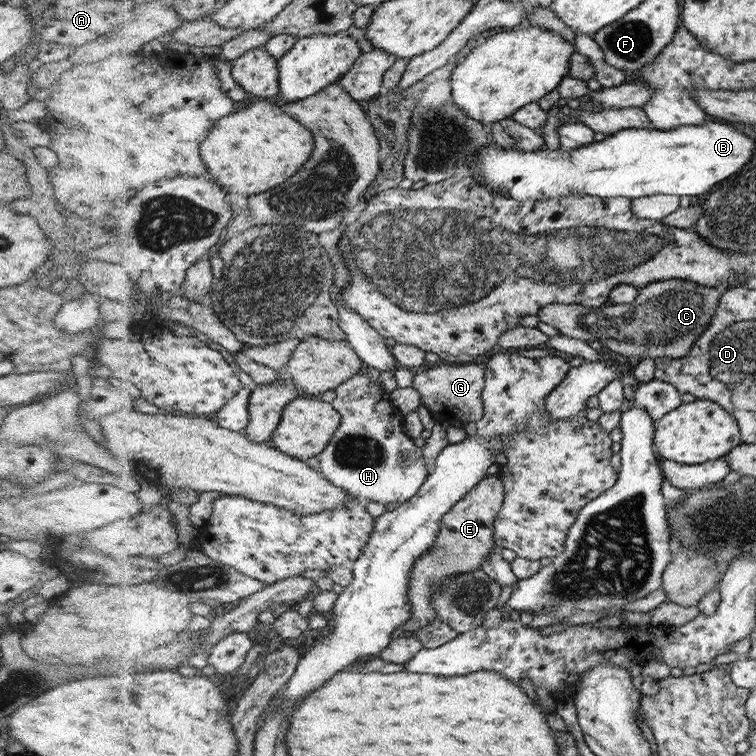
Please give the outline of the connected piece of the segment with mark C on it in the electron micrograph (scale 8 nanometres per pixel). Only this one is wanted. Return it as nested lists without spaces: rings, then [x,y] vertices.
[[[666,280],[654,282],[651,285],[646,285],[640,288],[638,296],[629,305],[621,304],[602,304],[597,307],[589,307],[584,305],[552,303],[551,305],[543,306],[536,314],[540,321],[554,326],[561,335],[582,339],[587,343],[600,342],[604,348],[616,355],[622,355],[628,359],[636,358],[682,358],[691,353],[692,346],[695,345],[698,338],[711,324],[714,318],[714,313],[719,308],[719,300],[730,285],[718,285],[707,287],[698,285],[690,280]]]

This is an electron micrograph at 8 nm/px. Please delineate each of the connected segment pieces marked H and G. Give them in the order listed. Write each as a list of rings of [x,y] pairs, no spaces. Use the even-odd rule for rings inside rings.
[[[366,370],[352,377],[336,388],[338,396],[334,406],[343,414],[344,422],[338,429],[328,448],[318,457],[321,461],[320,472],[336,486],[344,488],[354,497],[366,502],[374,501],[380,504],[400,504],[411,500],[427,480],[428,468],[422,457],[422,448],[414,446],[410,436],[404,434],[402,413],[396,412],[396,406],[390,404],[388,391],[382,384],[372,382]]]
[[[476,362],[429,366],[429,369],[413,376],[411,386],[417,390],[422,404],[436,419],[447,420],[455,425],[476,423],[485,413],[482,397],[485,368],[484,363]]]

